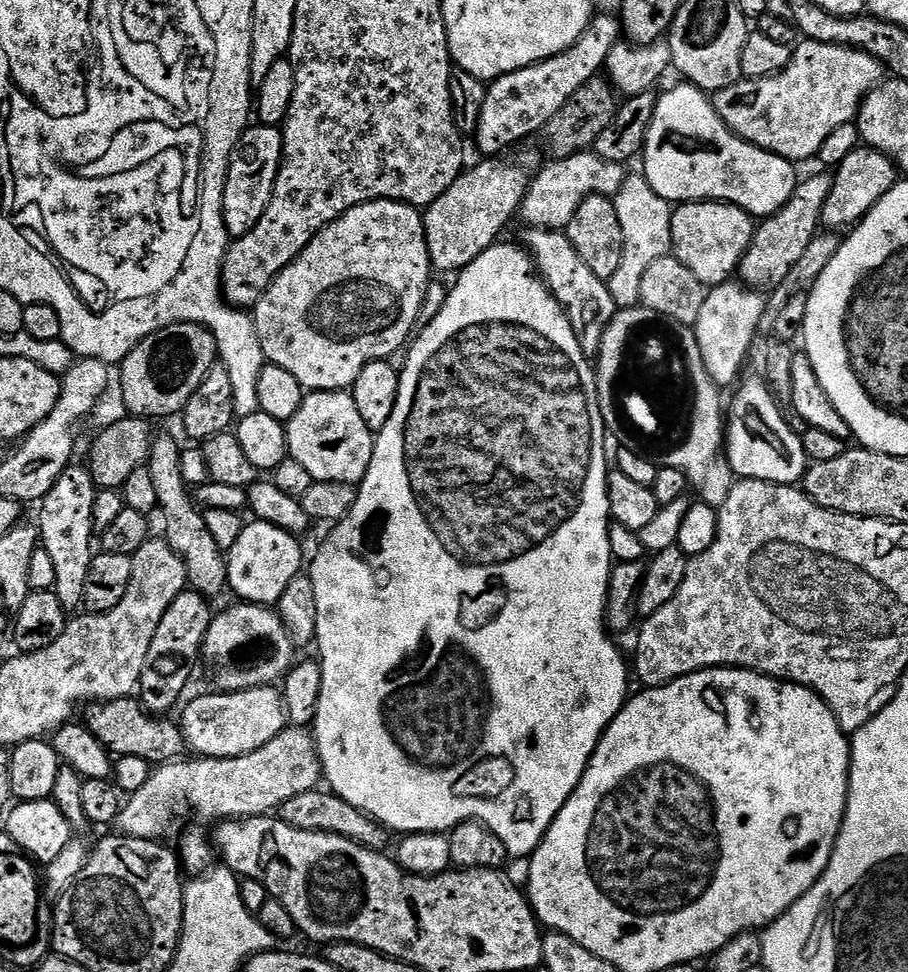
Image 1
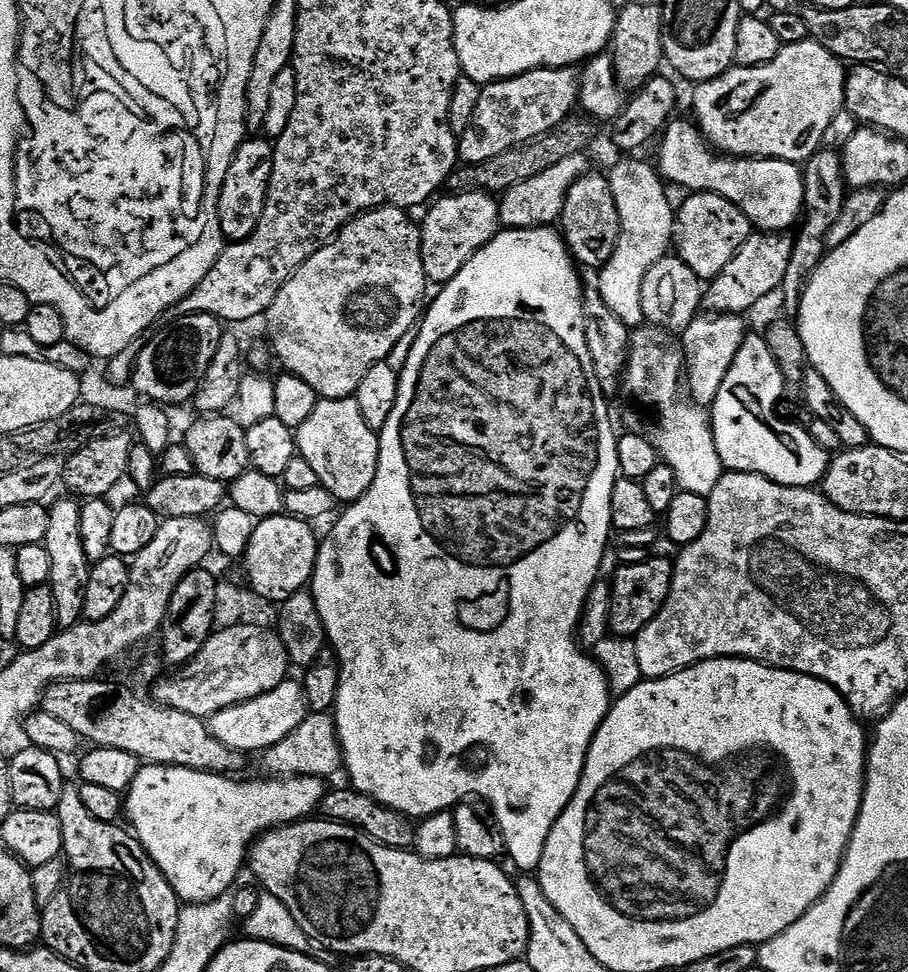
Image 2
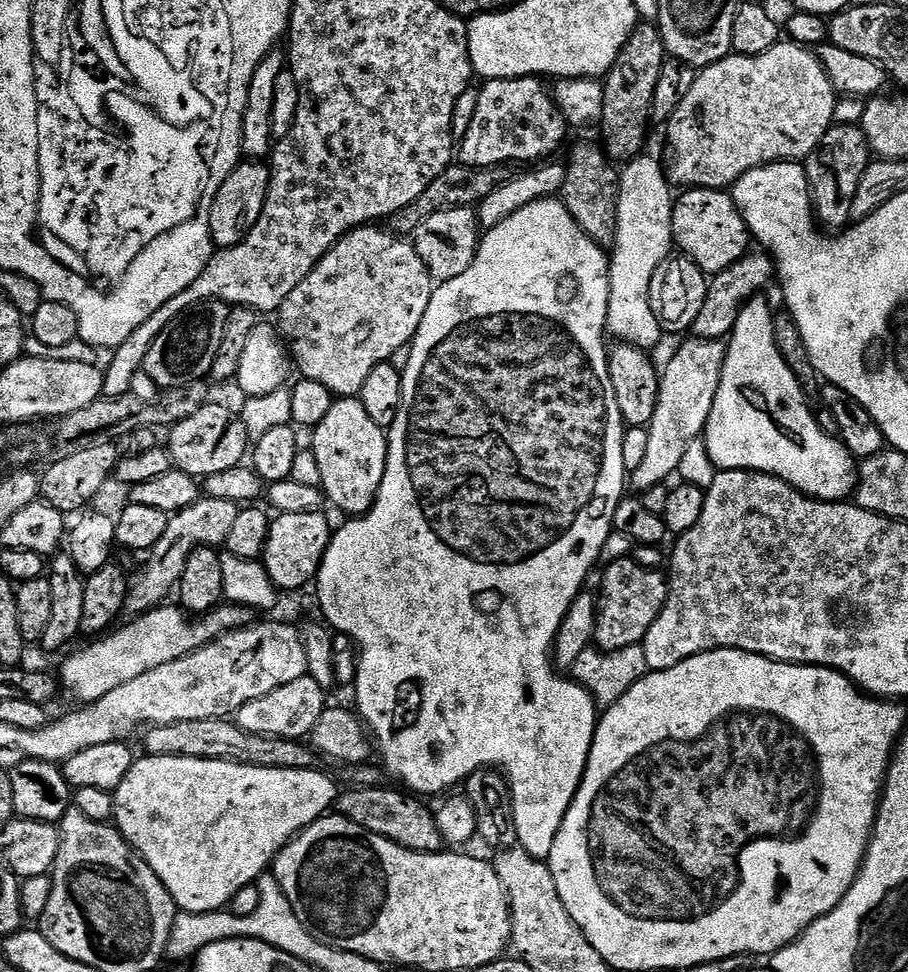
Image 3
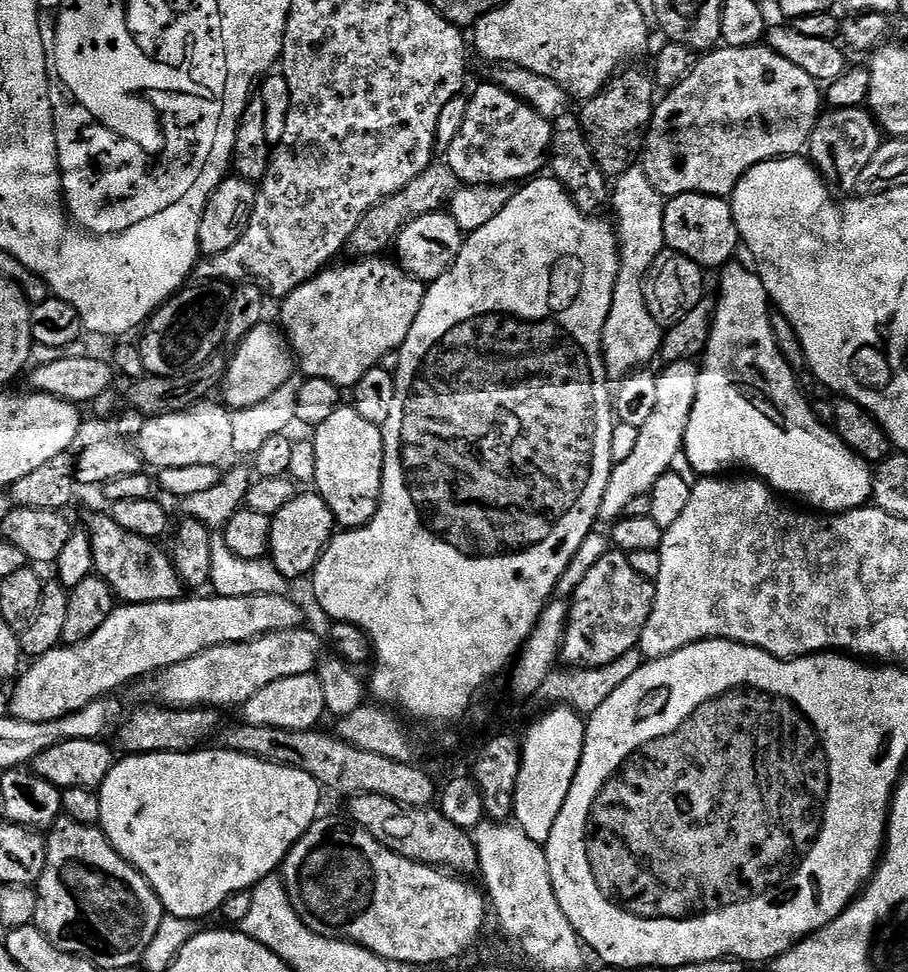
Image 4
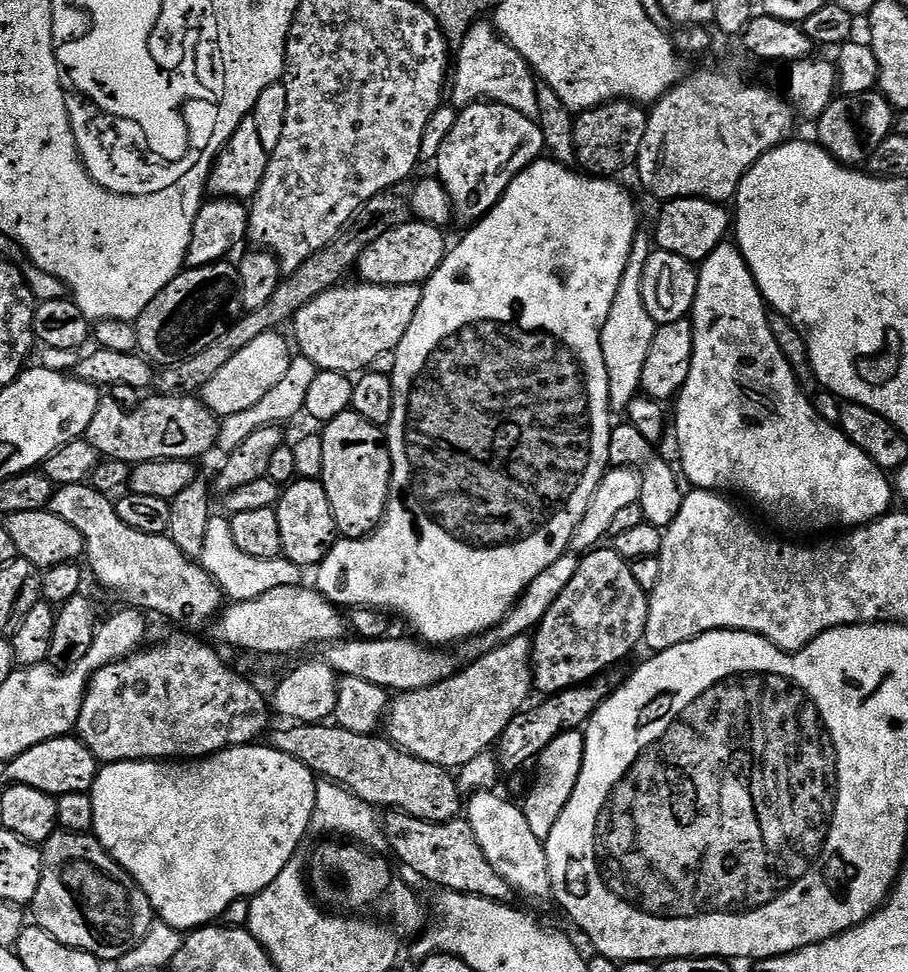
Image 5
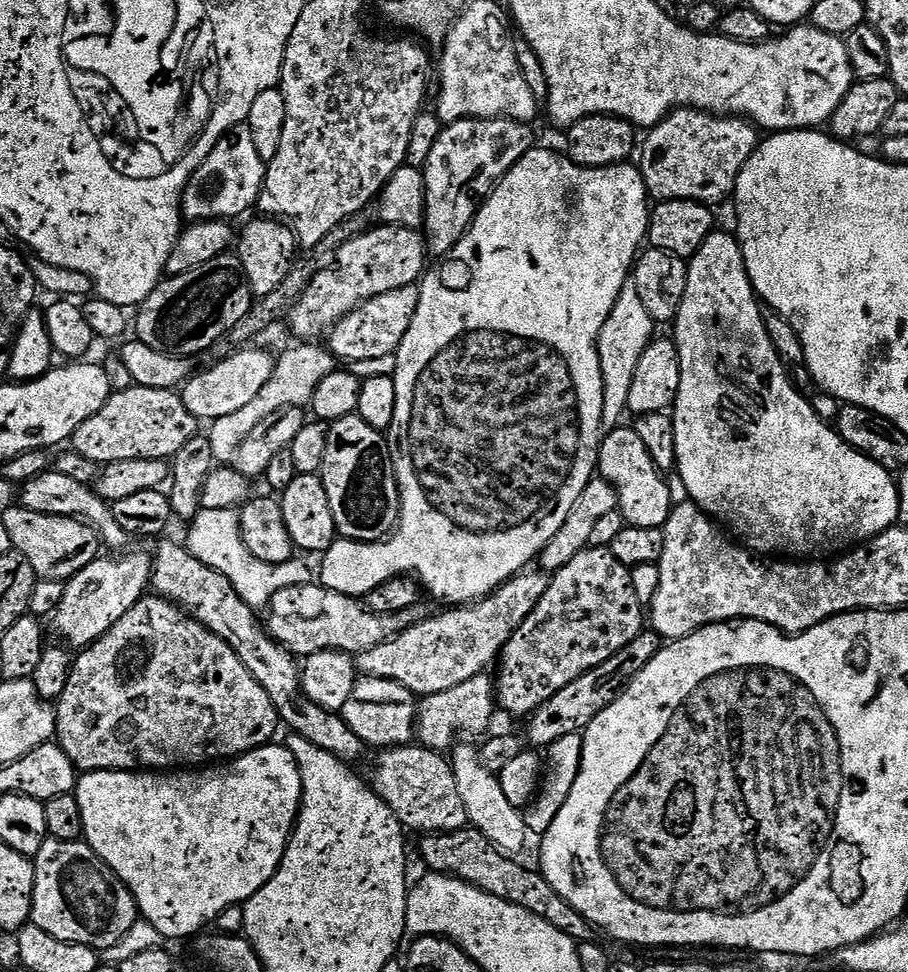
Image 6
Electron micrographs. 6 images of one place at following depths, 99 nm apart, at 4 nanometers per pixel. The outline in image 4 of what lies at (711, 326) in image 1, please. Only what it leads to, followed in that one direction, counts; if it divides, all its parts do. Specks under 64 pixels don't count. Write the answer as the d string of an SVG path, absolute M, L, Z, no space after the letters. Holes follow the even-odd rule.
M683 360L677 364L669 364L657 375L658 395L656 408L646 426L642 426L638 434L638 442L634 446L634 454L630 458L619 461L610 474L610 482L606 486L606 494L602 494L600 520L611 526L629 511L635 500L640 500L651 493L652 487L673 467L677 459L681 459L686 438L686 426L690 426L690 414L694 410L694 398L698 398L699 367L691 360Z

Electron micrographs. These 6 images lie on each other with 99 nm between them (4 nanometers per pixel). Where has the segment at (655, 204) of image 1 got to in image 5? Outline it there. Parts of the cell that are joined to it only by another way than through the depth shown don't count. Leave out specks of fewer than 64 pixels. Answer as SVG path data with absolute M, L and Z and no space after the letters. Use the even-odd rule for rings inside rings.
M644 234L637 235L628 265L622 274L622 282L618 286L618 294L614 294L614 306L610 306L610 318L606 318L606 326L600 332L602 358L606 358L606 374L610 382L610 406L616 414L627 413L630 402L640 392L642 366L646 366L646 354L650 354L658 327L642 302L642 274L649 255L649 237L647 240Z

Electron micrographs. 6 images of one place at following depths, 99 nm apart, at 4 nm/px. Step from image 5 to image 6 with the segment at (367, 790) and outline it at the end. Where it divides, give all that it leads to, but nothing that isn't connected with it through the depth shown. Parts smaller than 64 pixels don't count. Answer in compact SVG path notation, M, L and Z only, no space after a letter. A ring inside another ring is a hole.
M423 746L390 748L379 753L370 787L394 810L405 829L419 834L456 832L469 827L466 806L456 789L454 770L441 753Z

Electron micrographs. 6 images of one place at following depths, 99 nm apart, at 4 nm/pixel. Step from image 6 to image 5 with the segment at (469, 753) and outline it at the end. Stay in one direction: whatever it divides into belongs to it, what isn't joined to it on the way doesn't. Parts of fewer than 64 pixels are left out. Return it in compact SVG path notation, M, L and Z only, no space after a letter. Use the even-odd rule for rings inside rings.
M495 791L473 792L466 800L466 819L468 825L474 830L474 838L478 838L478 846L482 846L482 854L494 870L506 880L513 893L525 896L528 900L544 900L552 896L552 883L550 882L550 870L548 869L548 853L545 841L534 838L530 830L530 822L526 822L524 809L519 803L511 804L500 796L495 796Z

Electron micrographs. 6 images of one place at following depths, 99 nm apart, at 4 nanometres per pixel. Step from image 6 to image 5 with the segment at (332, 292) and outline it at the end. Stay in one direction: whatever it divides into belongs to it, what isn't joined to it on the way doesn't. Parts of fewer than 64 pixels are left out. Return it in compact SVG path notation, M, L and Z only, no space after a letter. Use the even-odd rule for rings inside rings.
M421 220L411 222L382 234L360 256L358 265L359 279L369 284L382 286L406 286L407 284L423 285L438 270L438 266L450 251L450 244L444 241L445 233L432 224L423 224Z

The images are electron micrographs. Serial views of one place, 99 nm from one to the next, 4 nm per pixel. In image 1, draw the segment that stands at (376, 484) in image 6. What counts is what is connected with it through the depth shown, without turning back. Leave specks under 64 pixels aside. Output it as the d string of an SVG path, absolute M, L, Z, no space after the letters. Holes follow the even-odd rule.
M309 391L294 418L287 421L288 455L310 470L313 481L359 485L370 466L374 433L362 422L351 391Z

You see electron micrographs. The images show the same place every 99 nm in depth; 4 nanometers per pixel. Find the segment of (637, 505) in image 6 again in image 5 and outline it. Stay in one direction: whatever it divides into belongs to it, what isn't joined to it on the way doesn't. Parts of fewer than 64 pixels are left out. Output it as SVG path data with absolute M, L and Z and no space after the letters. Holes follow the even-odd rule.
M620 422L613 427L610 438L609 461L617 468L637 468L640 473L640 503L638 512L641 512L643 519L652 524L655 528L665 529L678 518L678 510L682 506L685 493L680 492L681 477L677 469L667 464L660 456L655 456L654 446L634 430L626 422Z

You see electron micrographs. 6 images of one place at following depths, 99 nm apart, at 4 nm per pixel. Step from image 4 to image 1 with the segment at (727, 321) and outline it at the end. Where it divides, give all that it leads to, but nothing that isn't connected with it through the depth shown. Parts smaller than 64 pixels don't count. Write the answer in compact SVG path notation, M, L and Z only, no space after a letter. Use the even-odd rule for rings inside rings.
M763 379L746 380L735 389L732 409L729 407L726 412L726 461L729 467L737 477L745 480L799 485L810 467L801 433L784 421L785 413Z

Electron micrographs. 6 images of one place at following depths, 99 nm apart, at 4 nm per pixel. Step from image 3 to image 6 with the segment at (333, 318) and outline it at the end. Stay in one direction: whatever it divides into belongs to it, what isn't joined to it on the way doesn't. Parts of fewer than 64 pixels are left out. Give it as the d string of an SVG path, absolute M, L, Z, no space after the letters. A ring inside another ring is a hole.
M416 284L402 286L398 290L390 290L386 294L374 297L333 326L327 337L329 340L326 340L327 347L337 361L349 360L353 365L370 358L391 356L400 349L402 338L406 338L406 332L414 322L419 301L420 290Z

